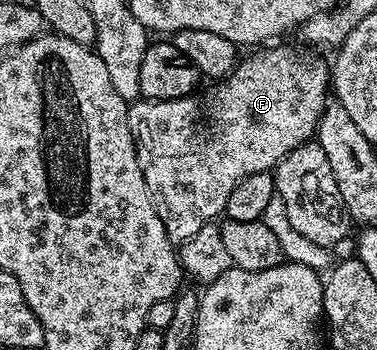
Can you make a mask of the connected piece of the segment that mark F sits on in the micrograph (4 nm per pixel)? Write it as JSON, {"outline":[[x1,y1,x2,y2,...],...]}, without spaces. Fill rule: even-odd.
{"outline":[[269,45,264,49,257,49,254,55,249,55,238,62,232,75,228,76,220,84,218,91,210,93,206,99,197,99,198,97,186,97,183,99,172,99,171,101,159,101,158,99,140,98,128,104,129,109,129,129,133,144,137,150,137,160,139,169,143,169,143,181,147,181,147,189,153,198,153,204,157,210,157,215,163,221,163,229,167,231,167,237,175,245,185,243,203,225,214,222,218,216,224,212,227,205,227,197,231,197,231,189,243,181,243,177,251,177,251,173,272,172,287,153,291,153,297,147,310,142,317,134,317,123,321,119,321,114,325,108,327,100,331,95,331,67,328,62,324,63,321,59,312,59,309,55,300,55,291,47,277,47,281,45]]}

